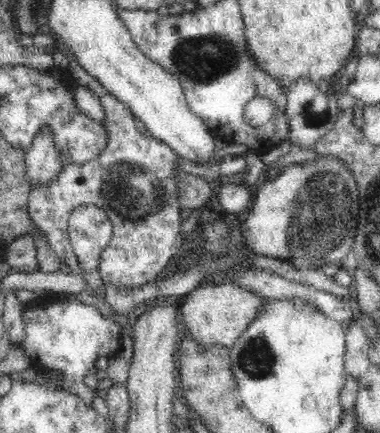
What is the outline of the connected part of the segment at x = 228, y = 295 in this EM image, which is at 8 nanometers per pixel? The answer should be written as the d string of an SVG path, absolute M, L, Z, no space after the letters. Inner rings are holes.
M224 282L220 286L203 284L187 294L180 313L185 320L185 328L195 343L205 347L217 345L230 350L258 316L258 310L266 304L266 300L261 294L247 291L247 288L239 287L237 283Z

